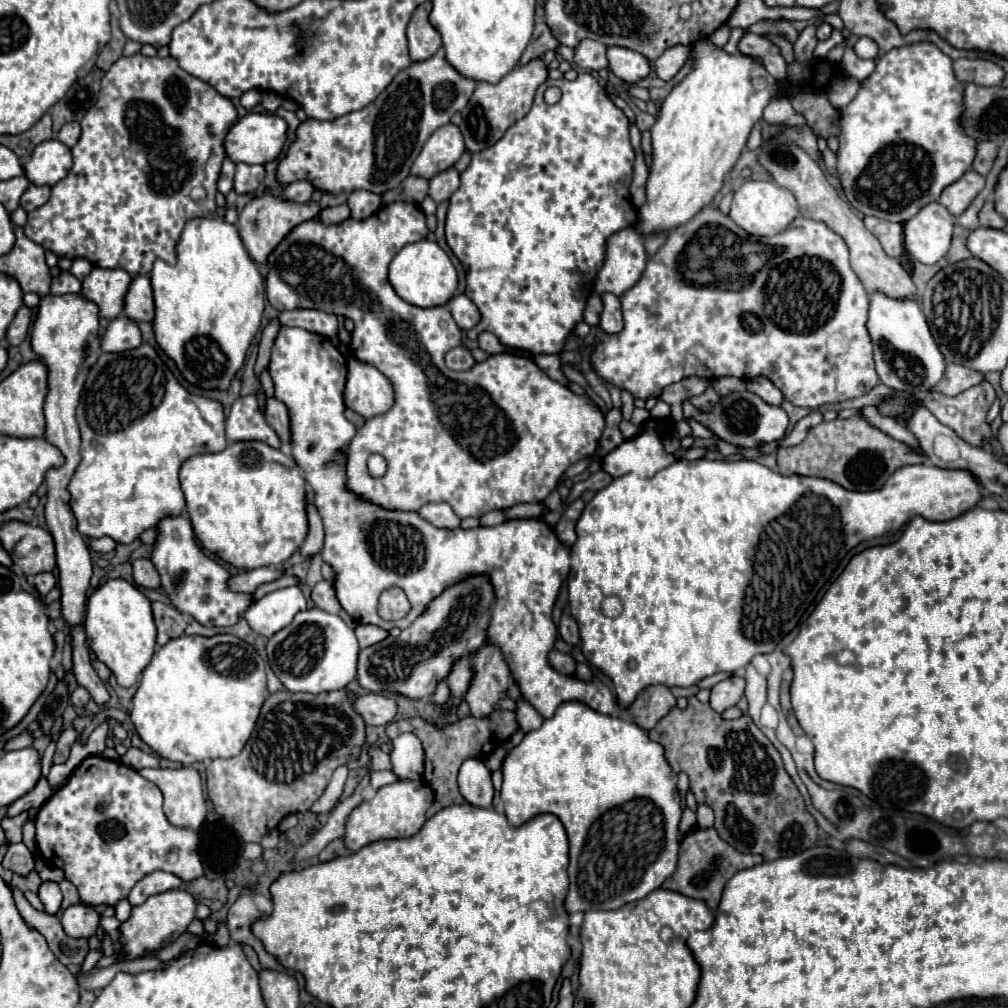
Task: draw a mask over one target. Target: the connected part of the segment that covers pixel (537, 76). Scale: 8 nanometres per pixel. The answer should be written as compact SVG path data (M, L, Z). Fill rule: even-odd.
M532 59L526 65L516 65L500 83L492 85L486 81L480 81L476 85L476 91L472 93L468 105L462 109L462 125L460 131L466 139L468 151L482 151L490 145L494 145L510 125L520 121L532 107L534 93L538 85L542 85L548 79L548 67L542 59Z

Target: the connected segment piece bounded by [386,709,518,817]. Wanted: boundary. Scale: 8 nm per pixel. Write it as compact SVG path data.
M494 709L490 715L486 715L482 719L478 719L474 715L468 715L464 719L458 719L456 723L444 725L444 727L436 727L436 725L428 723L426 719L422 719L422 717L414 717L414 719L402 719L402 721L390 723L388 729L386 729L390 739L398 737L400 733L408 733L408 731L414 733L424 745L426 761L424 761L424 775L422 777L434 789L434 803L426 811L426 815L432 817L440 809L460 803L456 773L458 773L458 767L462 765L462 761L466 757L484 757L484 755L492 753L498 745L508 741L510 735L514 735L518 731L518 723L516 723L516 717L514 717L512 711Z

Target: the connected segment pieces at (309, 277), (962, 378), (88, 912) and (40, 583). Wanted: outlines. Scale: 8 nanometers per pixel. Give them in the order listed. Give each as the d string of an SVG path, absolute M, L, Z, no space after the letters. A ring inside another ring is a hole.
M398 201L384 205L362 221L346 219L336 225L324 225L318 219L304 221L266 259L266 297L276 311L304 307L350 317L356 325L350 345L354 357L374 365L394 385L392 409L368 419L350 443L346 485L384 509L418 511L430 501L446 501L460 519L482 517L492 509L504 511L518 503L542 503L572 463L596 453L604 415L590 397L576 395L550 379L528 357L498 353L462 373L446 367L446 351L460 345L460 329L448 307L422 309L410 305L396 295L388 281L388 265L394 255L404 245L426 239L426 235L424 211L414 203ZM372 453L382 455L388 463L382 477L368 473L366 461Z
M948 363L942 381L936 383L932 389L934 389L934 391L940 391L940 393L944 393L944 395L958 395L958 393L970 389L972 385L978 385L980 381L984 381L982 373L978 373L978 371L974 371L974 369L968 369L968 367L964 367L964 365Z
M72 905L68 909L64 909L62 917L60 917L64 931L70 937L92 937L96 935L98 927L100 927L100 913L90 907L90 905Z
M38 573L34 577L34 587L38 589L38 593L44 597L52 587L56 585L56 577L52 573Z

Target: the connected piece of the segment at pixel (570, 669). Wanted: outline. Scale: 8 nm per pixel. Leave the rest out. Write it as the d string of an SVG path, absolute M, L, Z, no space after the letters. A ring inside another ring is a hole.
M552 649L552 651L548 653L548 661L550 661L550 665L552 665L556 671L560 671L560 673L564 673L564 675L572 675L572 673L574 673L576 663L574 663L574 659L572 659L570 655L566 655L566 653L560 653L560 651Z

